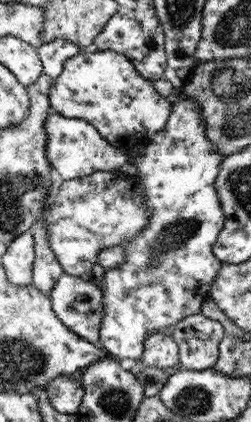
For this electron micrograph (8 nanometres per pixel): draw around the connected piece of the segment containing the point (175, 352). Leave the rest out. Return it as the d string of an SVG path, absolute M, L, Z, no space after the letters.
M154 332L145 340L141 354L141 360L151 367L165 369L180 364L178 344L161 332Z

